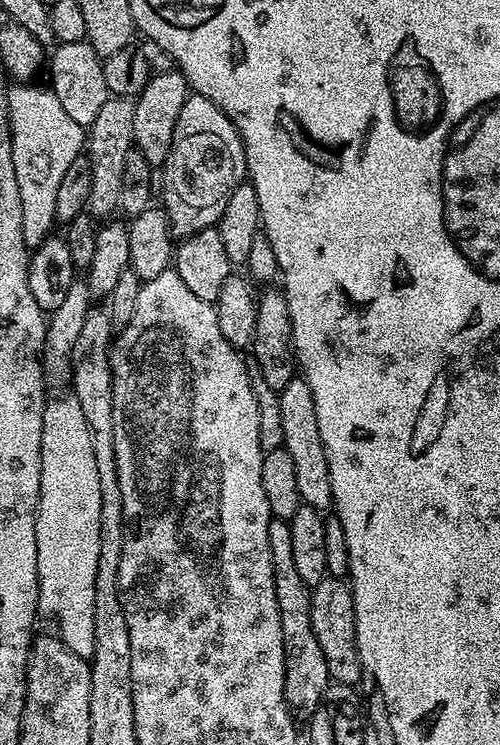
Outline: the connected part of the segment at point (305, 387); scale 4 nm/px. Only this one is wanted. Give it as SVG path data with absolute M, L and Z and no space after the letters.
M297 378L290 381L278 395L282 410L283 448L290 454L290 458L294 458L300 499L321 514L327 513L333 507L330 466L326 466L326 450L322 446L322 434L318 434L318 414L314 414L314 394L310 394L310 386L303 378Z

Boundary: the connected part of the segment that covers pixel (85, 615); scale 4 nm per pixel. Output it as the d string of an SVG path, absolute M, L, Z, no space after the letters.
M71 394L49 399L42 414L42 470L40 471L40 507L36 510L36 545L38 546L38 602L39 615L53 616L56 619L60 641L74 654L91 658L94 654L94 574L98 574L98 546L100 545L100 519L102 518L102 486L98 482L98 465L94 463L94 442L90 438L90 426L82 414L82 405Z

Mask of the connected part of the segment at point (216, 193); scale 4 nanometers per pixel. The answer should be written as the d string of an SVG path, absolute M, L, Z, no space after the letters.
M189 94L178 113L178 122L174 126L174 142L170 146L170 154L166 154L166 162L162 166L164 172L164 201L162 207L168 215L168 226L176 238L192 236L203 228L219 225L222 210L226 210L226 202L230 202L230 194L239 184L245 183L248 175L248 163L244 153L244 143L240 132L225 112L210 98Z

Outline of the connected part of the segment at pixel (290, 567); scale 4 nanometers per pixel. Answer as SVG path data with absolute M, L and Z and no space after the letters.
M273 518L268 523L270 554L274 566L274 594L278 598L278 614L282 618L282 642L284 643L284 697L293 717L311 718L322 702L322 694L328 689L330 677L322 646L314 638L314 626L310 622L312 588L302 582L294 566L294 550L290 550L290 523Z

